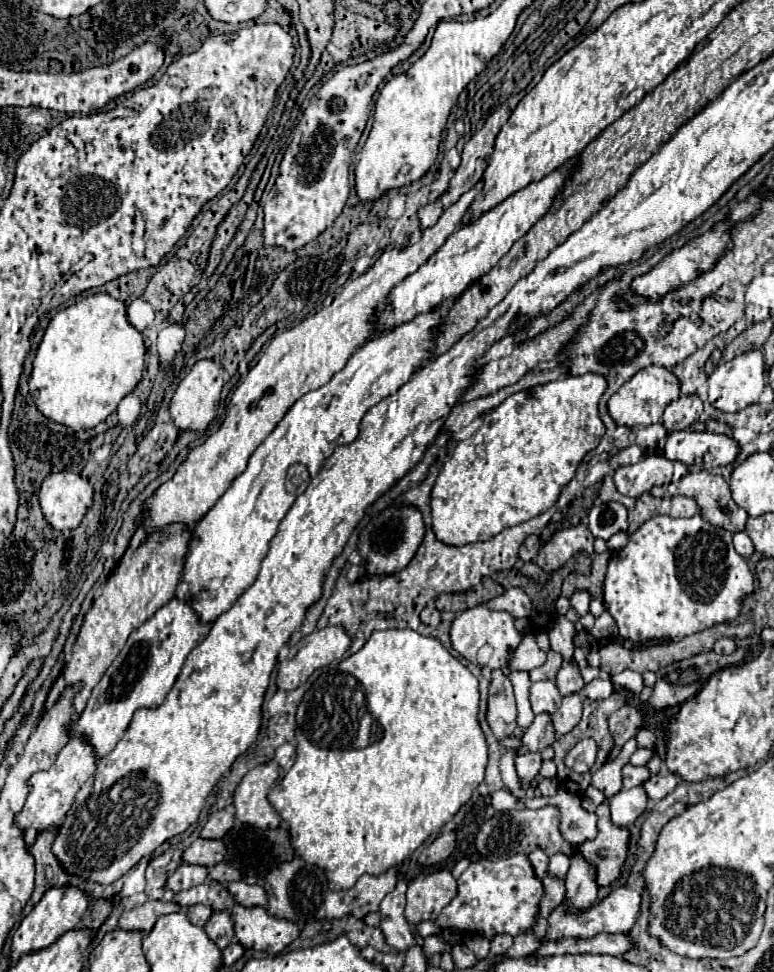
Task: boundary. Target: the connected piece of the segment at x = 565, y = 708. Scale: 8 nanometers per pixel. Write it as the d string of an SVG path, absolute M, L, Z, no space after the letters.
M578 693L566 695L562 699L562 705L558 707L558 711L552 713L552 725L556 735L566 735L570 733L582 719L582 699Z

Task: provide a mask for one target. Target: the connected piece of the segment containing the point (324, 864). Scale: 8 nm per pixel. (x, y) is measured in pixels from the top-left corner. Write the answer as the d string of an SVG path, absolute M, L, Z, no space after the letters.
M412 629L374 631L360 651L340 661L338 667L330 665L322 669L318 679L304 693L304 699L296 711L296 723L298 723L296 763L284 775L284 779L272 787L272 791L268 793L268 801L280 813L280 817L290 823L292 845L298 851L298 855L302 859L308 859L308 863L314 863L320 869L324 869L330 881L330 887L334 891L352 889L358 877L362 877L364 873L380 875L392 865L402 863L432 833L438 833L444 827L444 823L448 823L456 815L456 811L472 797L474 789L484 779L484 769L488 761L488 747L486 747L484 731L478 723L478 709L480 709L478 679L470 673L470 669L462 665L438 639L420 635L418 631L412 631Z

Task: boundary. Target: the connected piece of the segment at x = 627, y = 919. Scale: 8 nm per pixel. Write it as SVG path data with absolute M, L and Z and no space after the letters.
M620 887L616 891L612 891L600 905L594 905L592 909L588 909L582 915L568 915L564 913L562 907L556 907L552 911L552 915L548 917L548 941L556 941L562 937L580 937L580 939L590 939L598 933L628 933L640 915L640 903L642 897L638 891L630 889L630 887Z

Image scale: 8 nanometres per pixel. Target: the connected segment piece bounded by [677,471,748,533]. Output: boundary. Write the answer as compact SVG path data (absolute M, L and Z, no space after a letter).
M691 471L679 480L677 495L696 497L702 517L708 519L708 523L732 533L744 531L748 513L734 503L730 487L722 475Z

